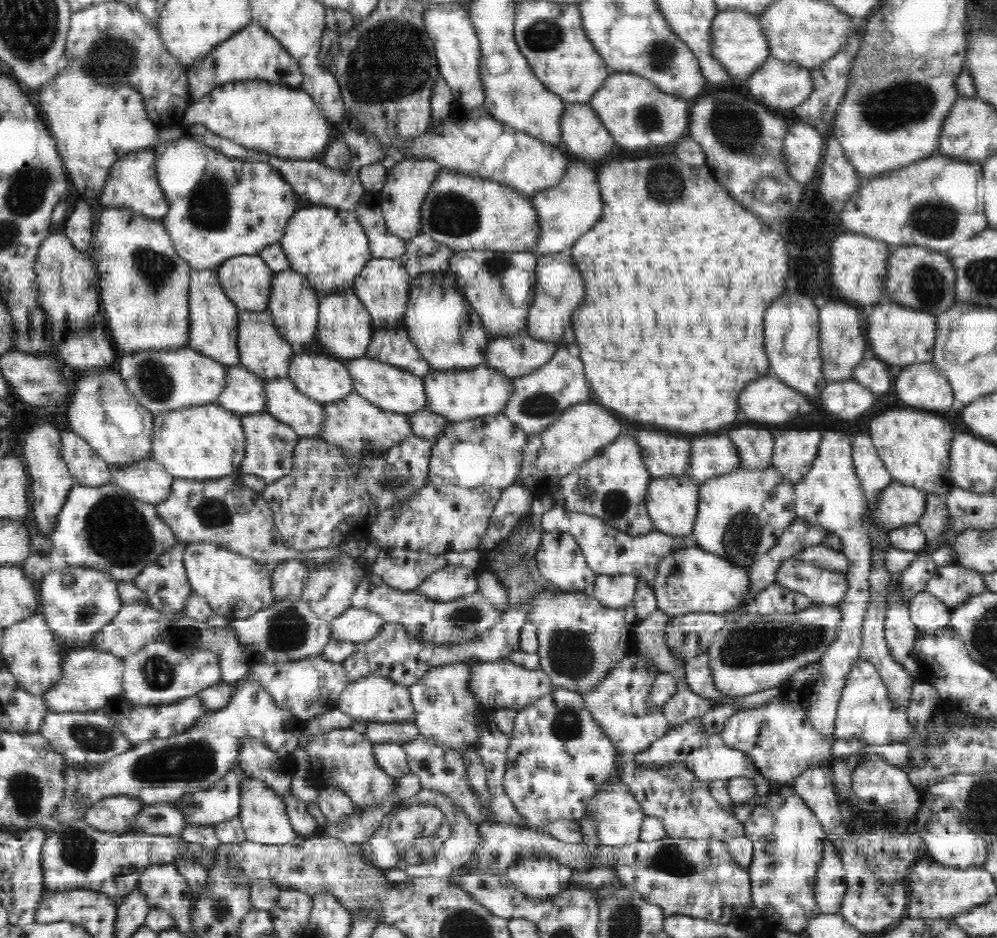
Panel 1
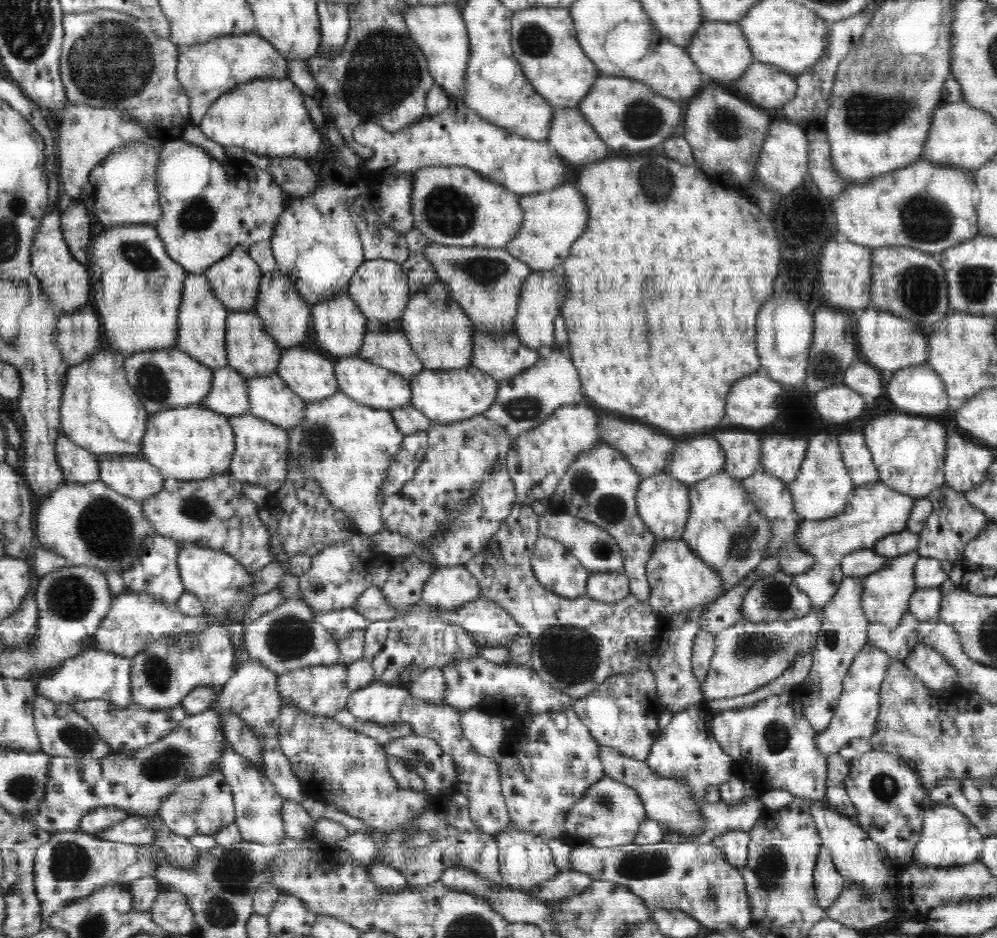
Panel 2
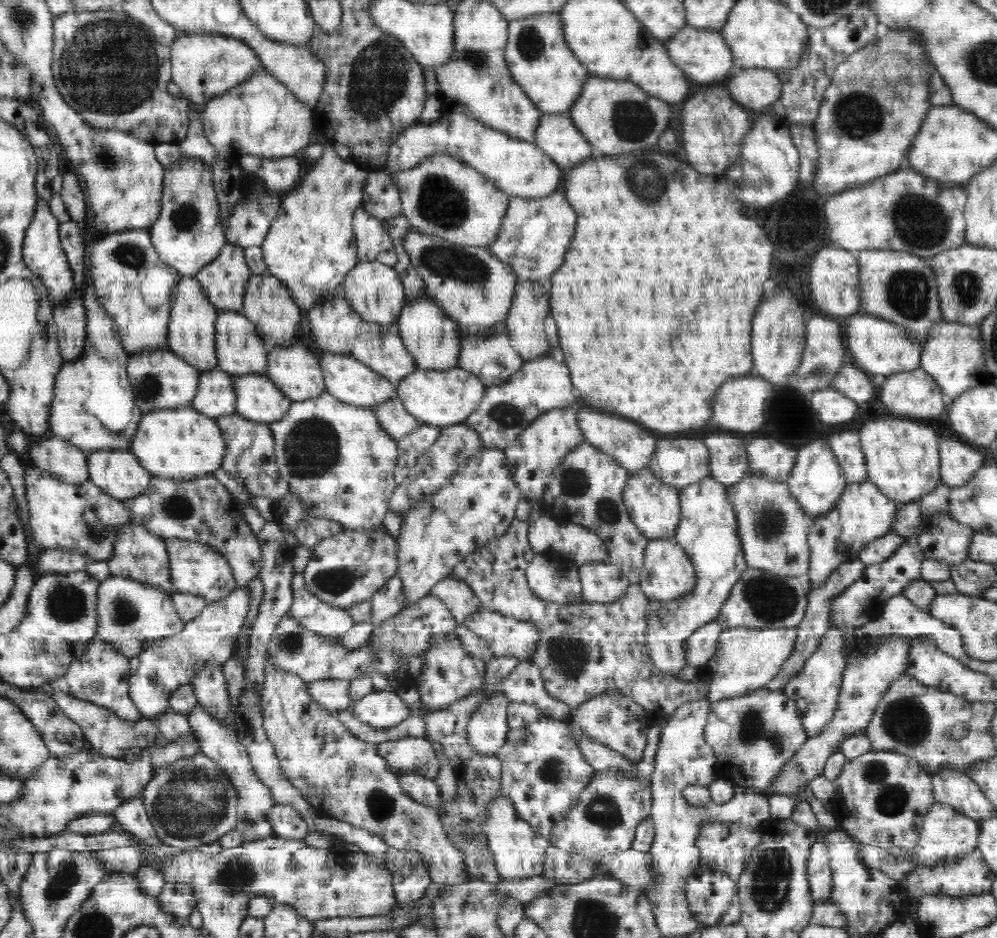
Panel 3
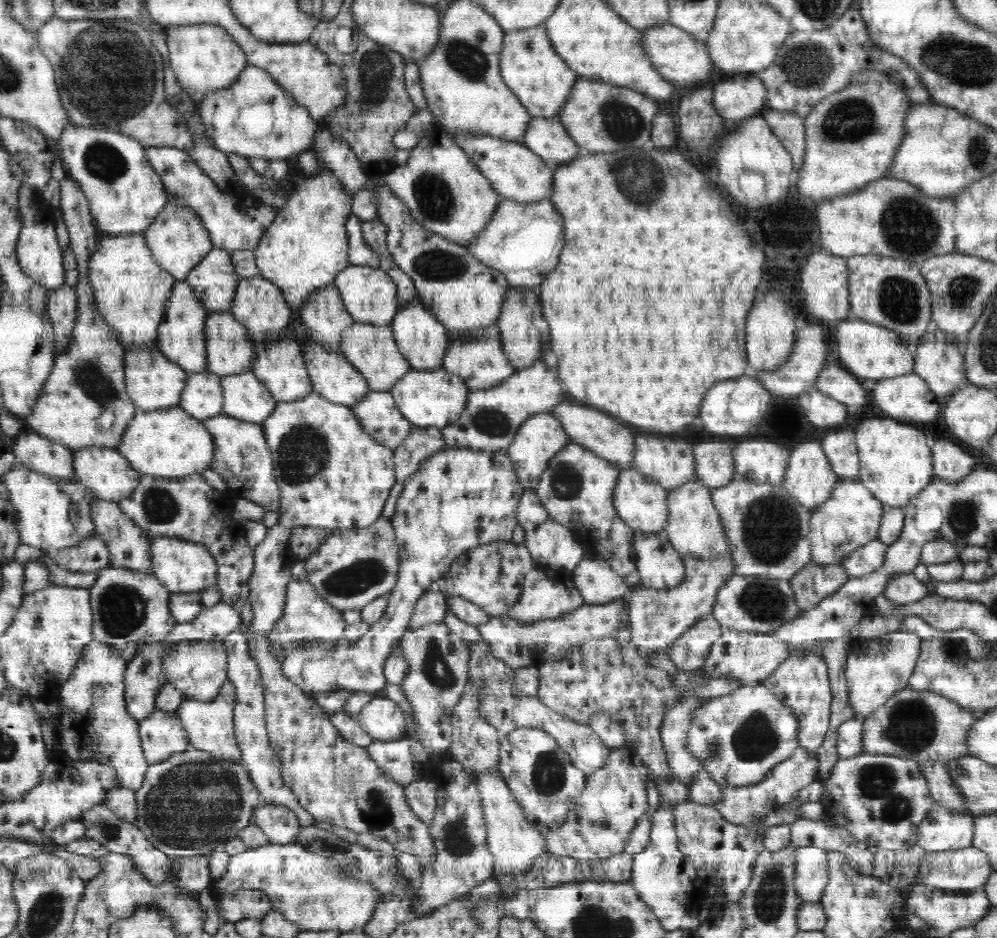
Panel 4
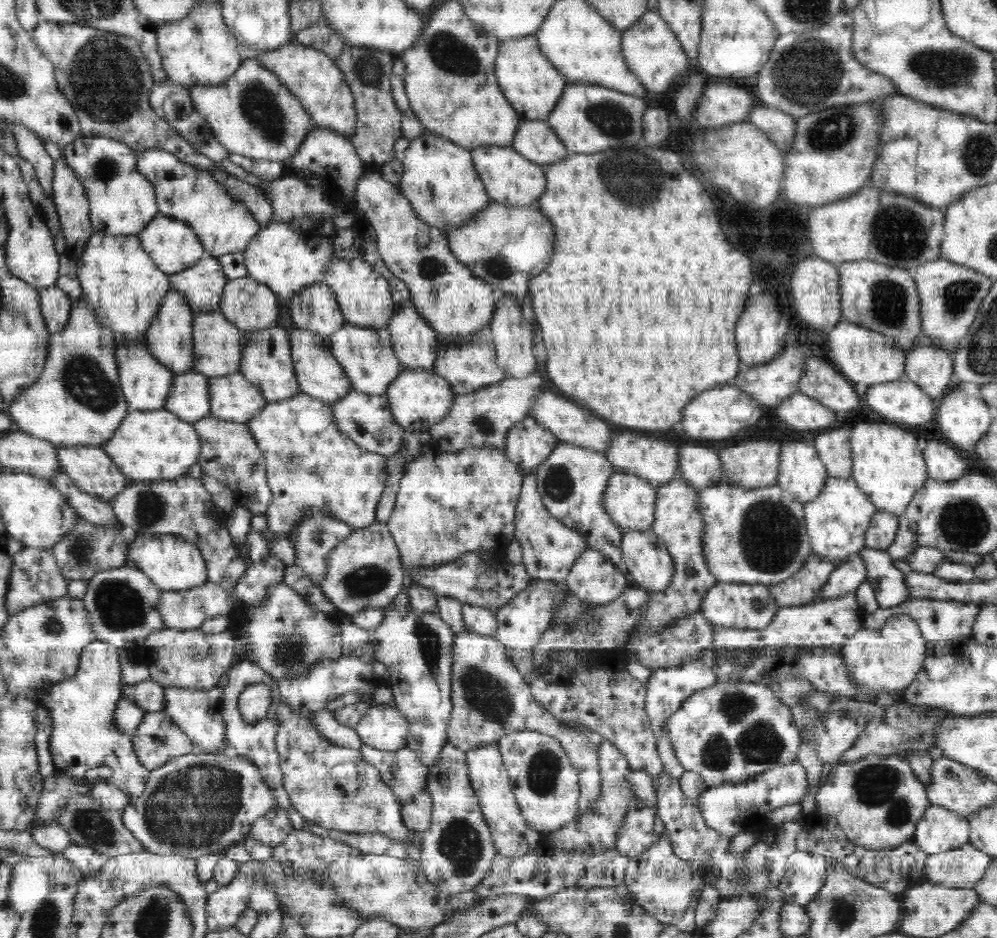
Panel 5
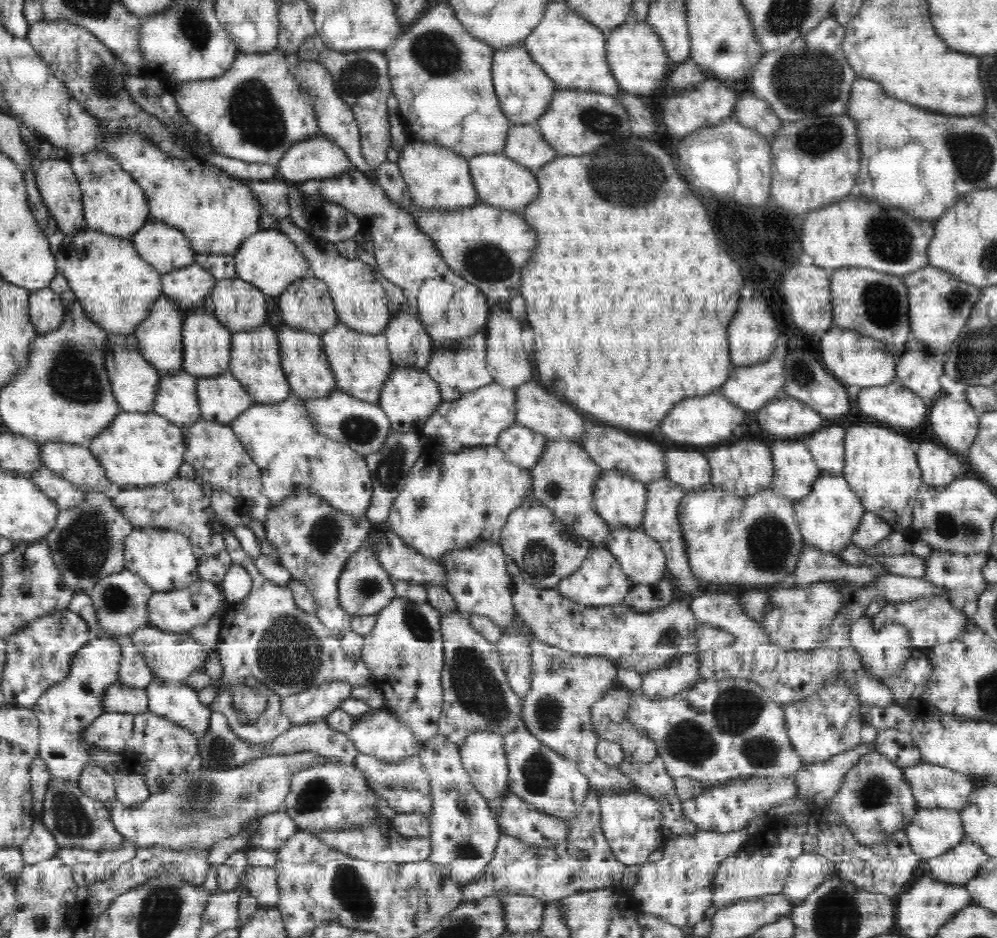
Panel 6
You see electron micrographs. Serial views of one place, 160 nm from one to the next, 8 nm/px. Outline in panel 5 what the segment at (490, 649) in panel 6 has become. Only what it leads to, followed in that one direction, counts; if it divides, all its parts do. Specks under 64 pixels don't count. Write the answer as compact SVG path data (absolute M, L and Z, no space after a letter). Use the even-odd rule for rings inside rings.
M465 629L455 633L452 646L452 712L447 724L447 742L466 752L481 744L496 743L514 731L534 730L553 736L579 772L581 795L575 818L592 812L602 792L598 748L591 746L579 730L561 724L532 696L529 684L509 661L507 649L495 636L484 637Z

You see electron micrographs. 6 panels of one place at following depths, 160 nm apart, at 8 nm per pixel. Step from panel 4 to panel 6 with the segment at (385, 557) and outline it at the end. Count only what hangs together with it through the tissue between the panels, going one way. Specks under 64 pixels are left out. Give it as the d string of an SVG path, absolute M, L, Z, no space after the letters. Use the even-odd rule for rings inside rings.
M370 539L348 560L347 566L339 577L338 593L341 608L353 617L376 616L396 597L390 576L382 565L378 563L376 555L372 553Z

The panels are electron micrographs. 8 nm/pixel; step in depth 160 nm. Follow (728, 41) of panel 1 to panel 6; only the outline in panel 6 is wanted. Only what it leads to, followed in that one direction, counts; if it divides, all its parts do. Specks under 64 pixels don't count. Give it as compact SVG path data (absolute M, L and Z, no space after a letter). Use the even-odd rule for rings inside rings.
M646 22L624 23L607 32L606 61L611 75L624 93L646 95L657 92L667 77L670 58L666 55L659 36Z

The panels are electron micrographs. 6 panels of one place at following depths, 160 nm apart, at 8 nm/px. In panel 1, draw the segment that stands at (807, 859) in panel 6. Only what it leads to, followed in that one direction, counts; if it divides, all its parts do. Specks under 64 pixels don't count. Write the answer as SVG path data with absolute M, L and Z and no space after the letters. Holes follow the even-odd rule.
M826 842L815 884L815 901L821 914L840 912L847 887L842 859L836 854L833 844Z

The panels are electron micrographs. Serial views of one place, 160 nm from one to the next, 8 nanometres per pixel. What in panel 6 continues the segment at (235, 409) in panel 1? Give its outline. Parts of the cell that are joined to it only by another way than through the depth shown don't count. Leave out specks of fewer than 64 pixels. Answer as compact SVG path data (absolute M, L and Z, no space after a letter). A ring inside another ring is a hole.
M184 372L166 374L164 377L161 377L150 411L167 418L176 426L184 428L192 426L200 419L196 390L197 380L198 377Z

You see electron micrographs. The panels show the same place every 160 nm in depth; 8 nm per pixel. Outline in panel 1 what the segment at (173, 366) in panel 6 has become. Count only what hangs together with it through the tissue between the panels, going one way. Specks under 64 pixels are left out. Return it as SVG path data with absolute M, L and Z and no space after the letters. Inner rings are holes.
M214 269L192 270L189 281L190 336L186 346L224 366L238 365L238 308L224 294L217 272Z

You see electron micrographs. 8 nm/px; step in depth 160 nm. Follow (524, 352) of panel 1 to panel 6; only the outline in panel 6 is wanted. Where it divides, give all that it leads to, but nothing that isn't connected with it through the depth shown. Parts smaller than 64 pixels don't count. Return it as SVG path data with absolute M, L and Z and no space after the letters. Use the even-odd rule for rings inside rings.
M456 350L436 352L424 370L438 385L443 401L458 400L461 396L493 383L487 371L484 352Z

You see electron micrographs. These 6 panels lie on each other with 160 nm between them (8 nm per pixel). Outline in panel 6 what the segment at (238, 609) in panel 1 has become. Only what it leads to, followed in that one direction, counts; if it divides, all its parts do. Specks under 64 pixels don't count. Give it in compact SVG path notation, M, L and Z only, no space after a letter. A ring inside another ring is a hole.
M133 527L124 545L125 570L140 576L154 591L178 590L200 580L197 557L184 534L152 527Z

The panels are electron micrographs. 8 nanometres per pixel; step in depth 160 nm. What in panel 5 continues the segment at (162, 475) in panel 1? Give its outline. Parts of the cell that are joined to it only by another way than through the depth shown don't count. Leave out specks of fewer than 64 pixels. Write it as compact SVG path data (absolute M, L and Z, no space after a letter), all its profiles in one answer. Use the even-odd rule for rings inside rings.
M57 446L57 461L61 472L68 475L82 492L106 501L119 495L130 483L102 446Z

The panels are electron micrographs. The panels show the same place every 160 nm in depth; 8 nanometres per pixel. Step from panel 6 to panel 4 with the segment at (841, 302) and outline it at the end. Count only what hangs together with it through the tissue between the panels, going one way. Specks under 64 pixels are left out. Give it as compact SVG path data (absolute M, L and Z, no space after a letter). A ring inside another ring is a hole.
M878 254L849 256L846 261L851 306L847 319L857 318L893 330L900 342L914 348L931 320L931 296L920 265Z

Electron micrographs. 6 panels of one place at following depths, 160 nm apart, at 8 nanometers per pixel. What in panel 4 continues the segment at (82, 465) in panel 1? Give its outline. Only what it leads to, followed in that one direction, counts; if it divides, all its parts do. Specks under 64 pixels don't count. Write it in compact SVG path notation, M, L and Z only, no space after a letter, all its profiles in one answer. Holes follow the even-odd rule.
M24 433L13 440L13 455L28 470L52 479L67 479L74 472L73 449L38 433Z

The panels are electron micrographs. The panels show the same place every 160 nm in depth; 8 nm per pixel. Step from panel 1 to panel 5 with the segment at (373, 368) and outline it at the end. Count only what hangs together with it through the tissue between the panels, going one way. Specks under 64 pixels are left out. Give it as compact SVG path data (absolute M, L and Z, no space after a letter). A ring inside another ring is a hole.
M294 329L294 332L290 332L290 336L291 357L293 358L300 393L331 404L352 391L352 383L350 383L341 364L335 359L334 355L330 354L330 350L326 346L320 346L320 338L316 334Z

